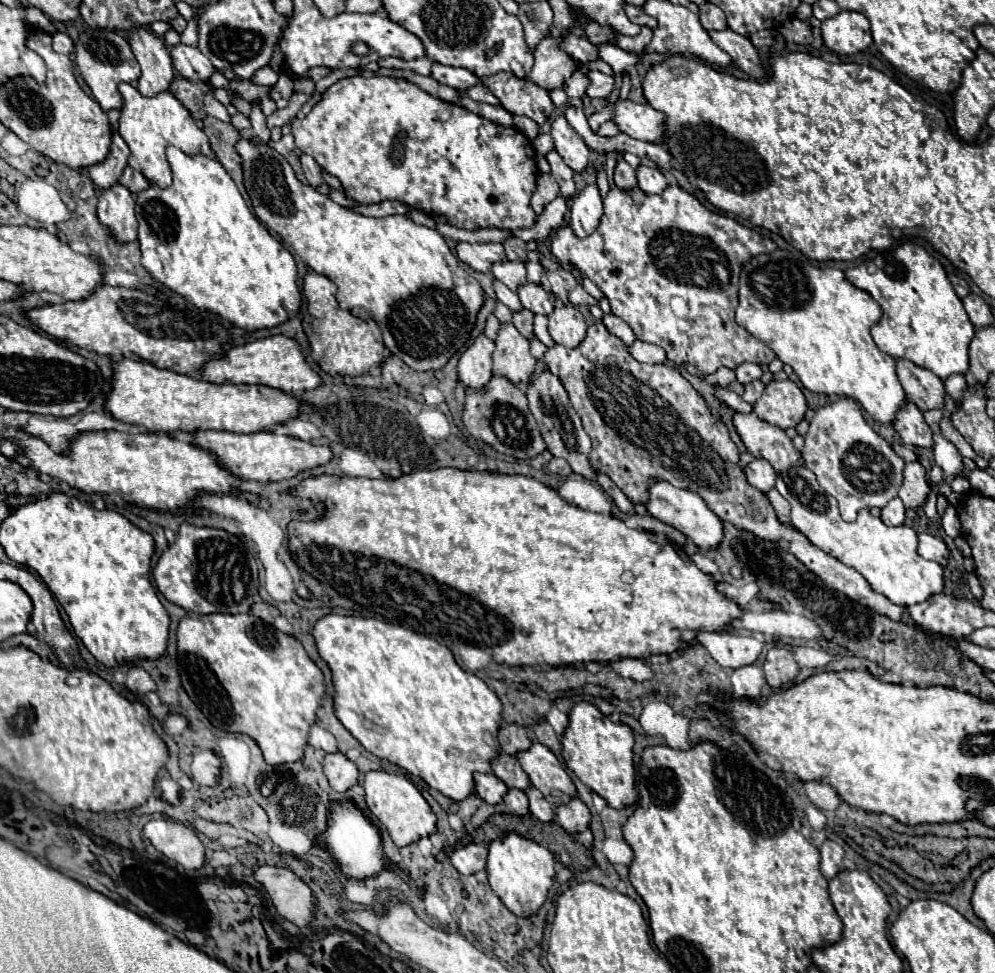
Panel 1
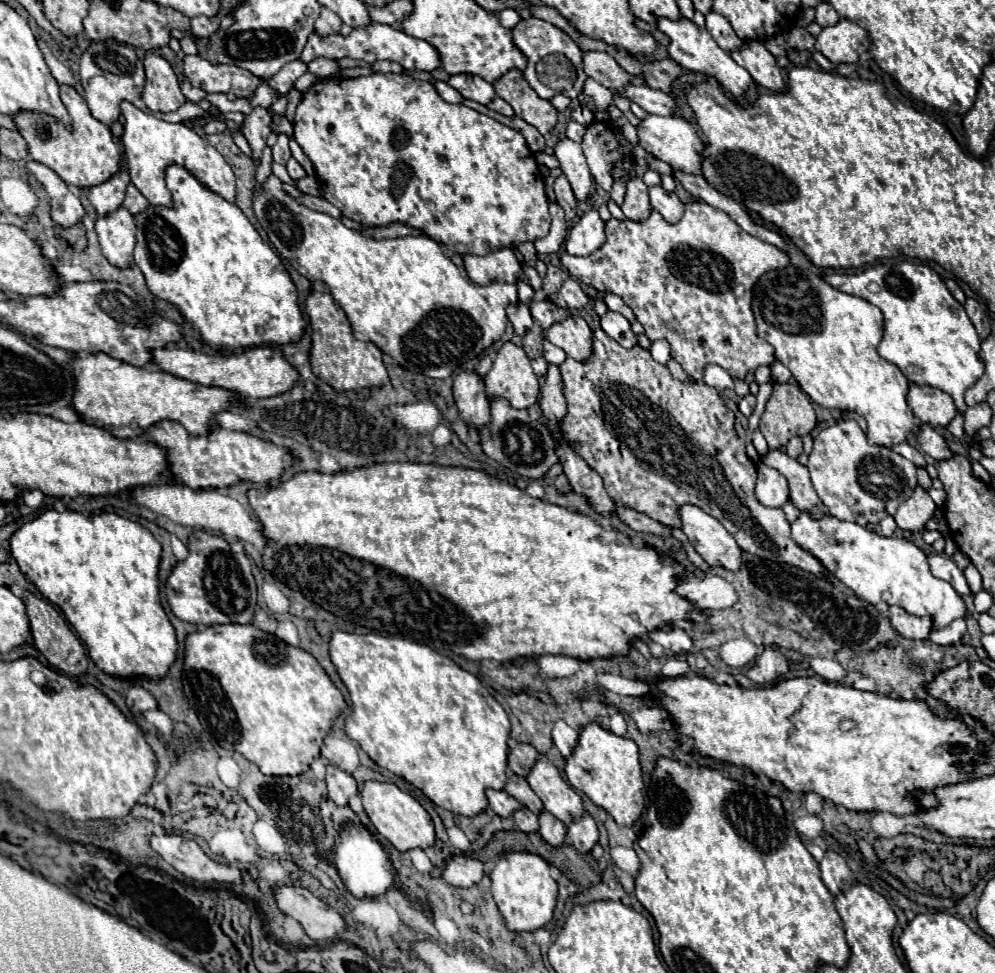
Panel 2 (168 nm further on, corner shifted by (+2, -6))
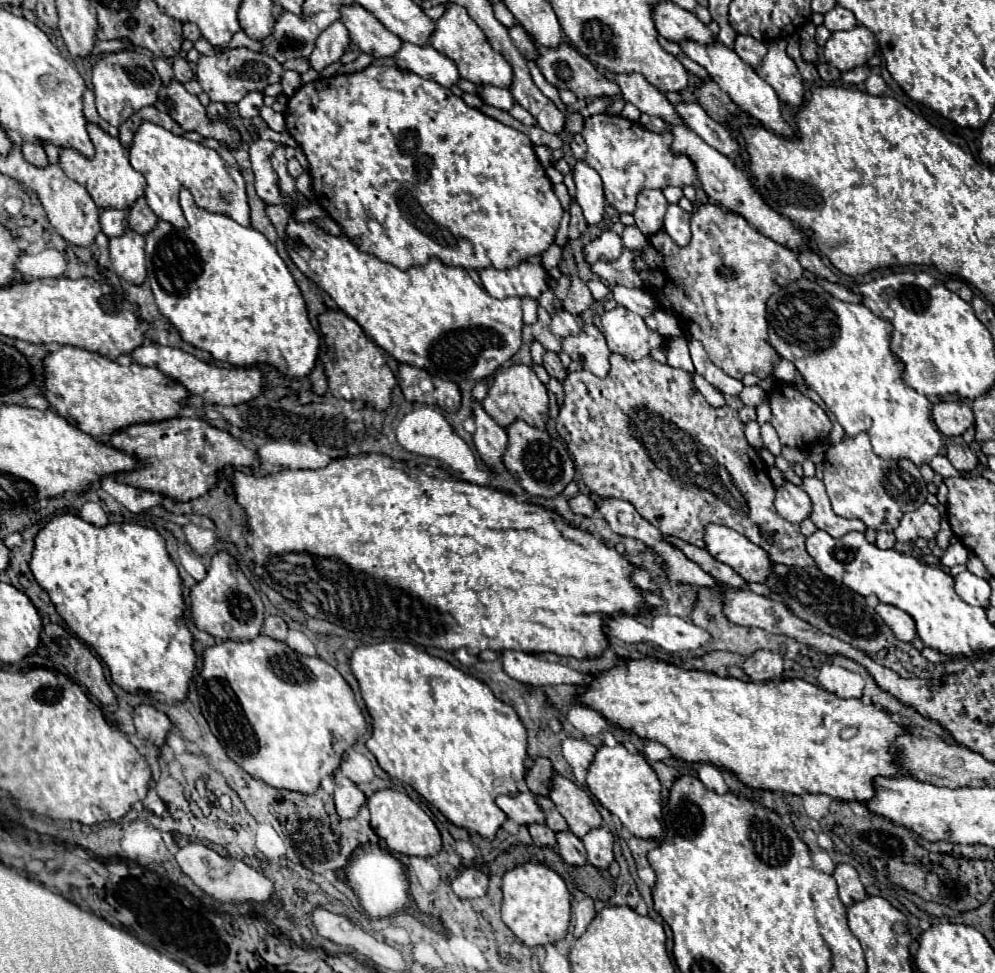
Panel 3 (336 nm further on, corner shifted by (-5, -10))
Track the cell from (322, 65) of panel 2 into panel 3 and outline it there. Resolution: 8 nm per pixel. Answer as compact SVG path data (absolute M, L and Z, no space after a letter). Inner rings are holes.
M229 49L219 55L201 55L197 63L197 81L211 101L239 103L251 91L263 91L271 83L279 83L285 69L267 55L257 55L249 49Z

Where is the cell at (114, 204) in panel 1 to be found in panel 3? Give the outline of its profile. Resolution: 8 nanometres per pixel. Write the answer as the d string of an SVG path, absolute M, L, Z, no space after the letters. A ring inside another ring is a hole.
M127 229L119 237L109 239L109 253L113 269L125 281L139 285L145 281L145 237Z

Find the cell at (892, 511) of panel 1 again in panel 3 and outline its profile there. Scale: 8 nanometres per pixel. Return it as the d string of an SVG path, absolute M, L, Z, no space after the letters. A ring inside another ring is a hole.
M879 531L875 545L881 547L881 549L891 549L895 545L895 541L897 541L895 533L891 533L891 531Z

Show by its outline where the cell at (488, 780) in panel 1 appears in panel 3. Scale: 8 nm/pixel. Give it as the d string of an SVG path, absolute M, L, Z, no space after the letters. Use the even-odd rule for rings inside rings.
M519 793L519 795L501 795L497 799L499 809L515 823L519 825L531 825L531 823L543 823L543 813L537 807L533 793Z

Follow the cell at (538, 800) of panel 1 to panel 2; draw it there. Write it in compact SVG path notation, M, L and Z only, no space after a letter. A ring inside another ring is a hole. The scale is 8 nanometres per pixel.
M548 811L540 813L540 831L538 833L552 847L562 847L566 843L566 825Z

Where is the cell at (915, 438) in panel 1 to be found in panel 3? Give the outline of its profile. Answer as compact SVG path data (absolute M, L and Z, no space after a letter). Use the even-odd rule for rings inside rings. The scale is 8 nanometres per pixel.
M951 443L947 445L947 459L959 471L973 471L977 467L977 457L969 451L969 447Z

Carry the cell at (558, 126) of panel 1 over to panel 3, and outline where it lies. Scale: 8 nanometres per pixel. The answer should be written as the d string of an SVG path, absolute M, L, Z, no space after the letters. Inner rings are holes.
M577 161L573 167L573 179L577 187L575 199L583 209L585 221L589 225L597 225L605 209L605 195L603 195L599 173L593 167L589 167L585 161Z

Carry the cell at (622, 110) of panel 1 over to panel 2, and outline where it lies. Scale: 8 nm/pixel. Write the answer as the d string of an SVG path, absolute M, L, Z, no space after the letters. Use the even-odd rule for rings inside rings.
M648 115L638 127L638 141L640 145L652 153L656 159L666 161L672 165L674 171L682 171L688 175L702 175L702 151L704 151L704 141L698 133L698 129L688 123L682 117L660 117L660 115Z

